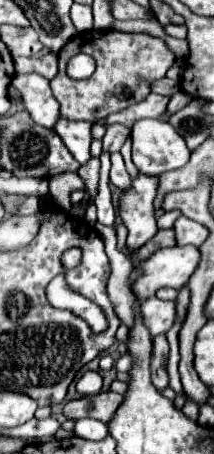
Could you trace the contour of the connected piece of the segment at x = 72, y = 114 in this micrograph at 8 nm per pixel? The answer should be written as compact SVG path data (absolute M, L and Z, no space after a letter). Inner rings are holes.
M86 31L86 33L78 33L74 39L70 39L70 43L66 43L66 47L62 47L62 51L58 53L58 73L56 77L50 81L52 93L60 103L60 115L72 121L90 121L90 123L98 123L102 119L106 119L110 113L122 111L138 101L142 101L148 93L150 87L148 83L152 83L154 79L160 79L166 75L166 71L172 67L174 63L174 53L168 49L166 41L160 37L152 37L148 33L122 33L122 31ZM76 53L88 53L90 57L94 57L96 61L96 71L92 73L92 77L82 79L82 81L74 81L70 77L66 77L66 63L72 55Z

